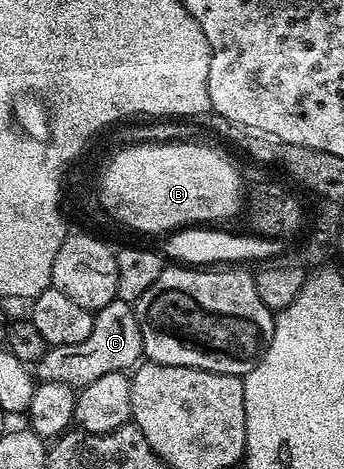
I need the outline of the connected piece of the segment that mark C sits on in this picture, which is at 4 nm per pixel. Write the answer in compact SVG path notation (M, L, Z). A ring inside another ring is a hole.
M115 298L94 312L92 334L88 334L84 342L47 347L44 358L40 358L36 365L36 376L41 382L61 382L69 388L81 390L104 374L133 369L143 356L142 331L133 307L127 301Z

